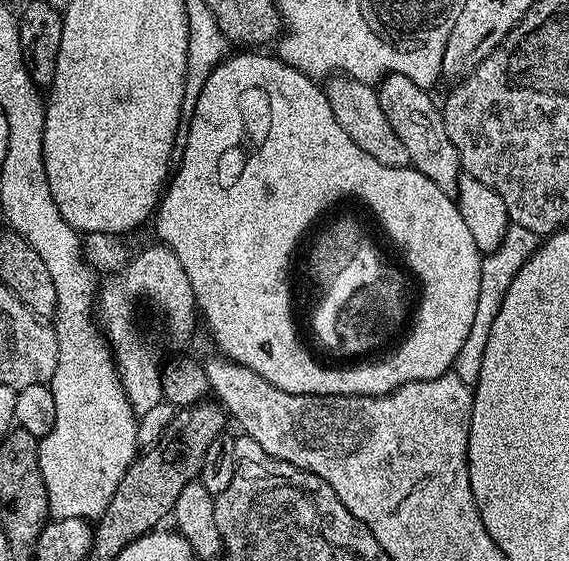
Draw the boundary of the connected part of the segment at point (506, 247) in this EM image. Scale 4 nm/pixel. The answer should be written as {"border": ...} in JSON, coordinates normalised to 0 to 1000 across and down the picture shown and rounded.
{"border":[[[903,401],[893,403],[891,419],[870,447],[847,456],[845,472],[845,522],[838,522],[838,560],[831,563],[831,586],[824,586],[824,601],[817,601],[817,615],[810,615],[810,629],[803,629],[800,668],[810,679],[835,684],[845,672],[845,636],[852,636],[852,615],[859,610],[859,586],[866,586],[866,572],[880,551],[880,537],[888,537],[888,522],[895,508],[902,508],[902,494],[909,494],[930,458],[947,442],[949,421],[930,415],[930,408],[916,408]]]}

